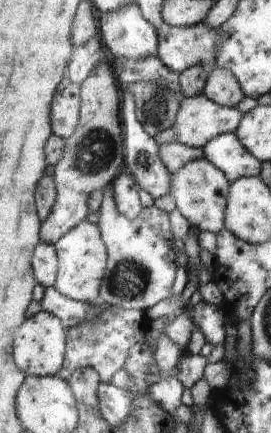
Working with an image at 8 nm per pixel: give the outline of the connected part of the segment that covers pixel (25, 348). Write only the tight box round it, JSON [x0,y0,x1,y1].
[17,310,65,376]

